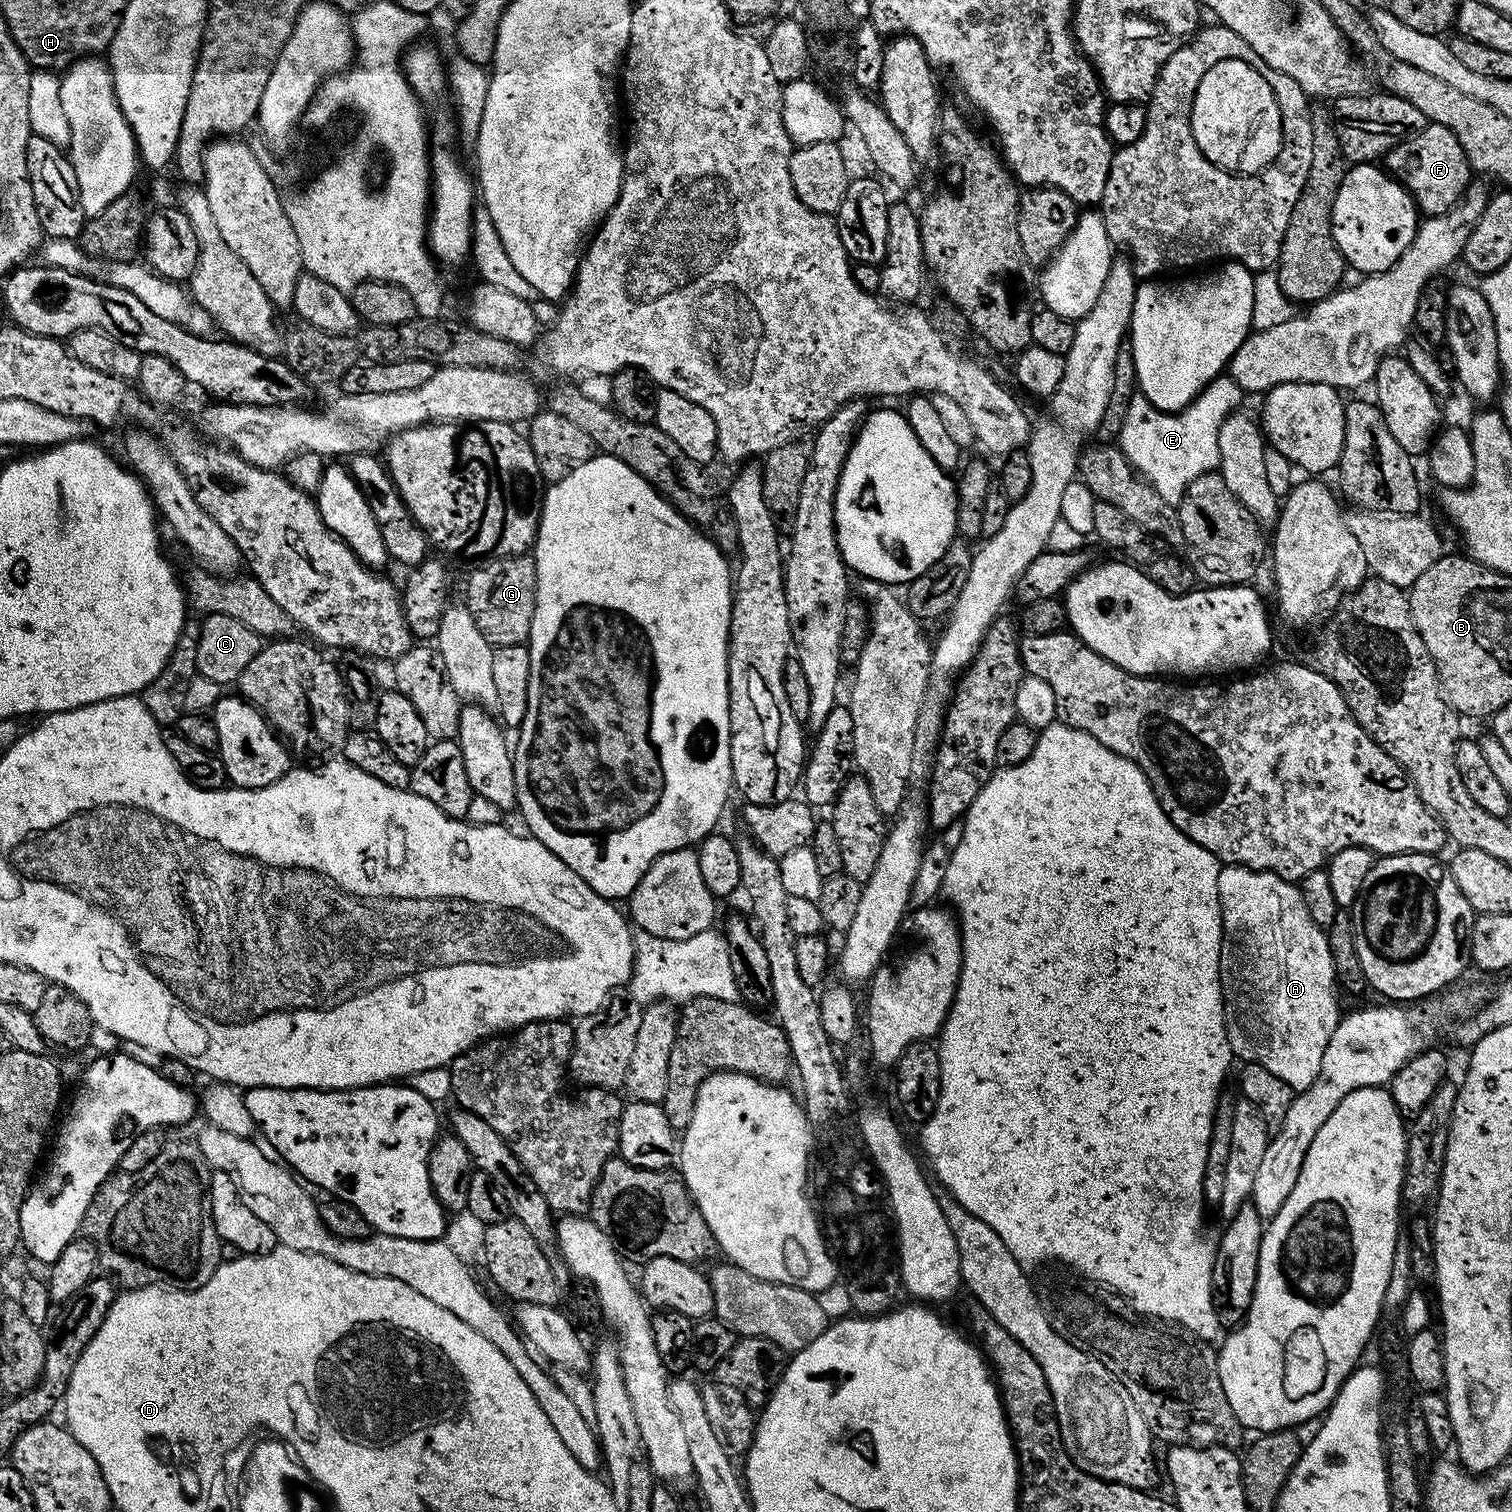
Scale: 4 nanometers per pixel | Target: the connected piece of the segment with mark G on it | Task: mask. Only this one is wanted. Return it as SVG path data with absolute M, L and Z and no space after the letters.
M531 555L497 556L483 566L476 566L468 576L466 607L474 618L478 630L489 644L501 648L515 644L527 645L530 622L534 622L536 605L536 561Z

